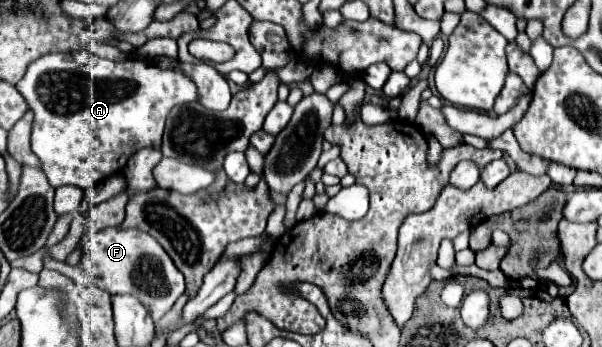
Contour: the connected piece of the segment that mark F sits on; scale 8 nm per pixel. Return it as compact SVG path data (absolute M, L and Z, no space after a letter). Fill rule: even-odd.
M106 227L96 233L86 231L80 239L80 249L80 267L100 289L110 295L134 295L140 303L144 303L154 321L162 319L184 293L184 275L176 269L164 247L140 229Z

